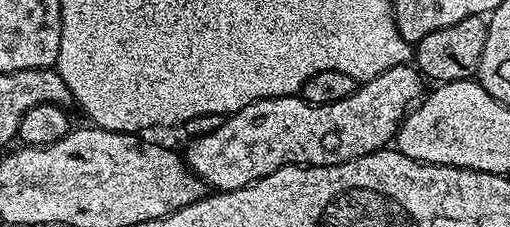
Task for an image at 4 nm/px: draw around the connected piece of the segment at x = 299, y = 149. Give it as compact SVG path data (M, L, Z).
M400 64L375 78L364 81L343 102L331 102L331 106L315 106L302 100L300 95L267 98L234 112L222 119L218 128L197 136L186 148L183 159L190 170L210 189L219 192L239 190L288 164L342 164L386 147L396 137L397 128L414 102L420 101L423 77L416 67Z

